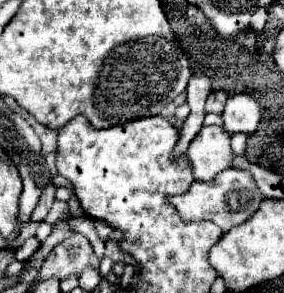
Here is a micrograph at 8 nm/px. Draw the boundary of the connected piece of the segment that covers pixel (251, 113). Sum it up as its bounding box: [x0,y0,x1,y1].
[225,93,261,135]

